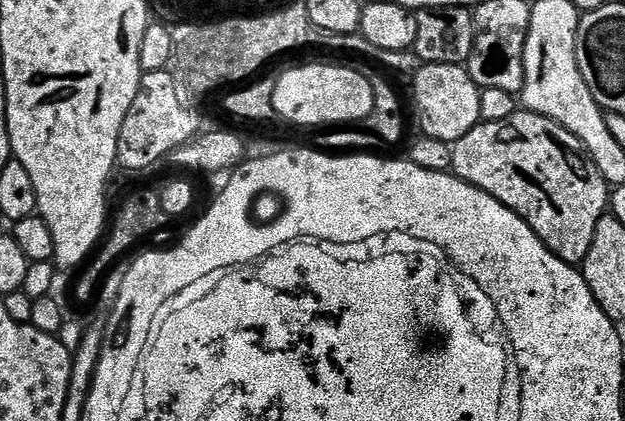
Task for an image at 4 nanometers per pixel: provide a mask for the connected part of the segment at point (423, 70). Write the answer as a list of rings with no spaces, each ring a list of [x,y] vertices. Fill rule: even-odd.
[[[426,65],[415,70],[412,81],[412,101],[416,104],[416,117],[420,120],[419,132],[425,137],[454,143],[462,139],[475,125],[479,125],[479,87],[470,79],[464,65]]]

